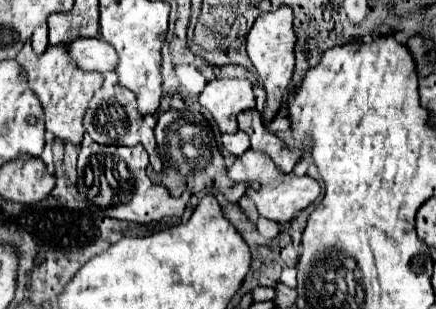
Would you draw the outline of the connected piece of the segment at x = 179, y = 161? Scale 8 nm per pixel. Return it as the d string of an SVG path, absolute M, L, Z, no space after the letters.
M167 110L159 114L155 126L157 148L163 162L163 172L159 174L159 182L169 188L173 196L181 196L185 190L201 192L221 186L221 168L223 168L223 190L229 188L231 180L227 178L227 170L223 166L223 156L219 152L215 134L207 122L207 118L199 112L189 110Z

